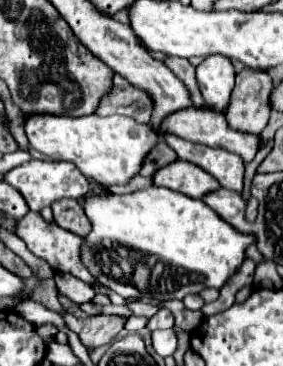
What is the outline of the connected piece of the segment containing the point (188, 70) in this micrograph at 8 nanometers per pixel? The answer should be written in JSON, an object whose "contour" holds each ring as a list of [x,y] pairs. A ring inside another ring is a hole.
{"contour":[[[168,55],[164,59],[164,65],[168,65],[168,69],[172,69],[184,81],[184,85],[188,85],[192,89],[192,99],[196,101],[196,107],[204,107],[204,101],[200,97],[200,91],[198,91],[196,79],[194,79],[194,67],[190,65],[190,61],[188,59],[182,59],[182,57]]]}

